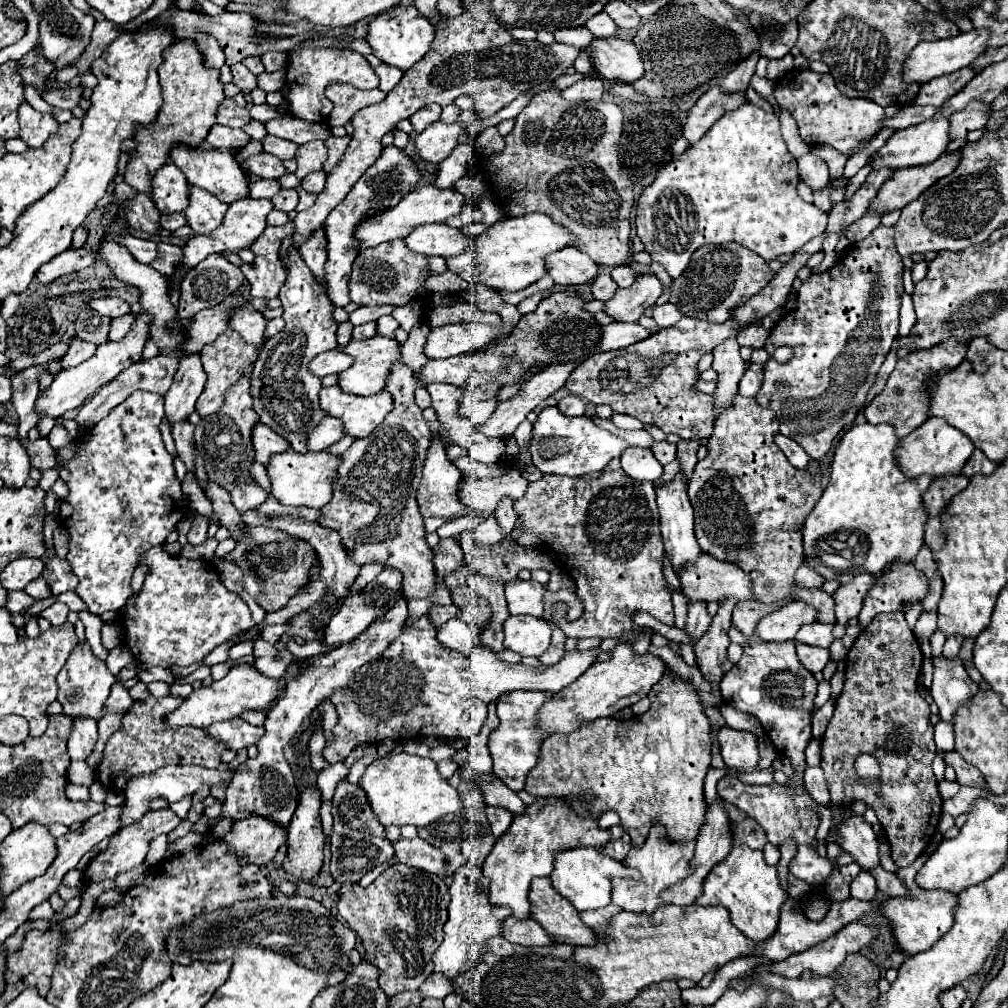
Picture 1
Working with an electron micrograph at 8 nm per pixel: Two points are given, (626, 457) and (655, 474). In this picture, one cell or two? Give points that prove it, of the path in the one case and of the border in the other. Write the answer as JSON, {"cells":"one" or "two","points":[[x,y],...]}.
{"cells":"one","points":[[640,467]]}

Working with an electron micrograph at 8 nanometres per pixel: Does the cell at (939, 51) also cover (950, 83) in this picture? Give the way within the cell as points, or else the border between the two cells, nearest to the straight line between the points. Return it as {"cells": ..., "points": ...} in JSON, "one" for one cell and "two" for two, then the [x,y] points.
{"cells":"two","points":[[918,87],[939,76],[952,74],[961,68],[970,67]]}

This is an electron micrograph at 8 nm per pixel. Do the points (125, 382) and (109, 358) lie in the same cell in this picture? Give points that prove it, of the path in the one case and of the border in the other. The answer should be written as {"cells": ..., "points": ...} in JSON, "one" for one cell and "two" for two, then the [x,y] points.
{"cells":"two","points":[[80,407],[90,397],[93,397],[96,391],[99,391],[105,384],[111,382],[123,370],[126,370],[129,366],[142,359]]}

